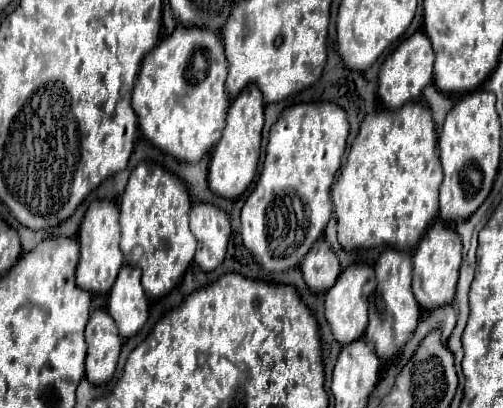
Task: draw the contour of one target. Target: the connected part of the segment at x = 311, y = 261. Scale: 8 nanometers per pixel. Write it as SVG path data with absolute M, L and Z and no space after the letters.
M319 239L301 261L301 273L311 293L325 293L327 289L331 289L331 285L335 285L341 267L339 259L325 239Z

